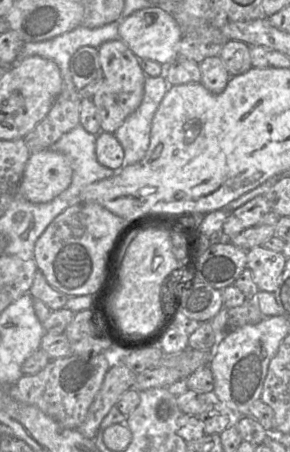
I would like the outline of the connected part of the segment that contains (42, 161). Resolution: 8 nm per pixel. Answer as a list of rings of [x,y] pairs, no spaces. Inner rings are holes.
[[[53,149],[30,154],[18,194],[32,203],[46,203],[71,183],[72,169],[66,157]]]

